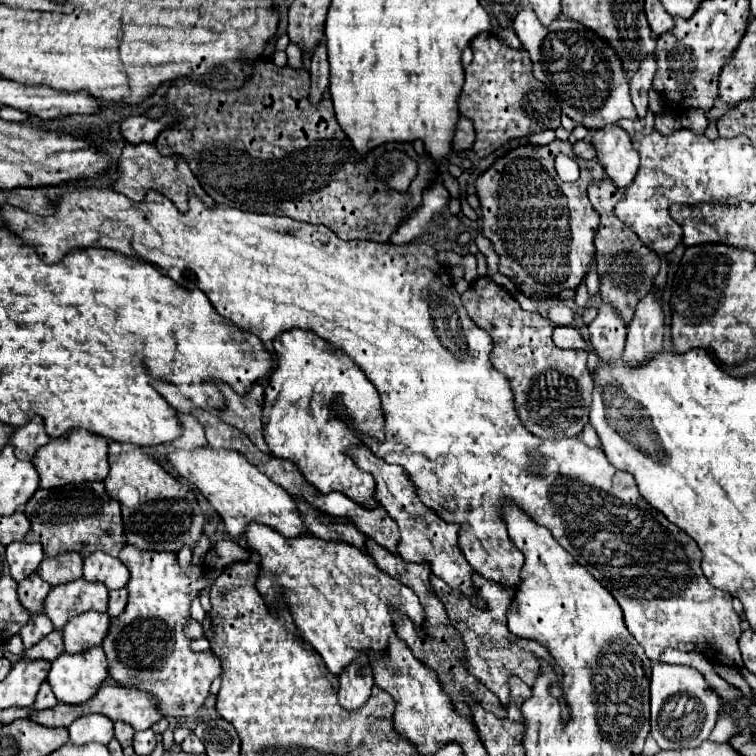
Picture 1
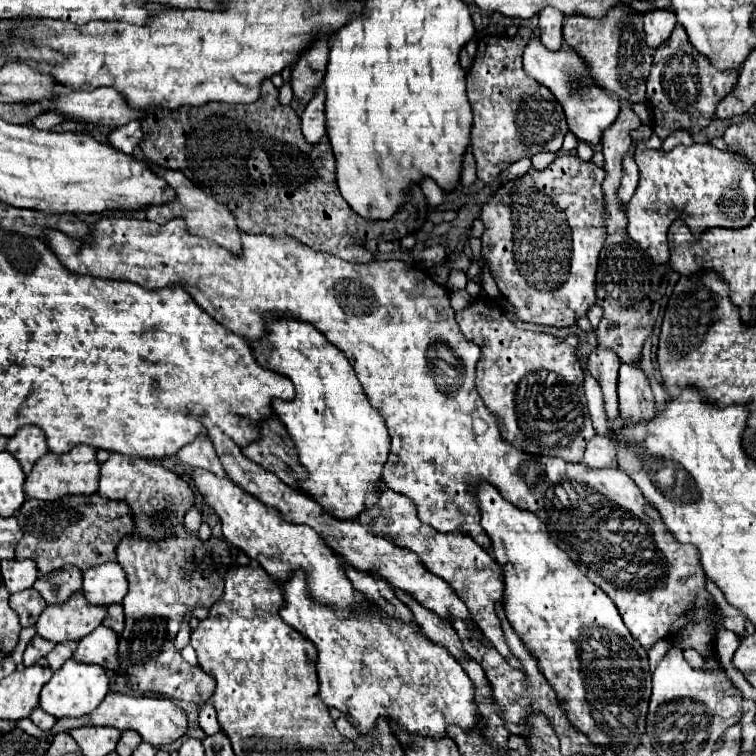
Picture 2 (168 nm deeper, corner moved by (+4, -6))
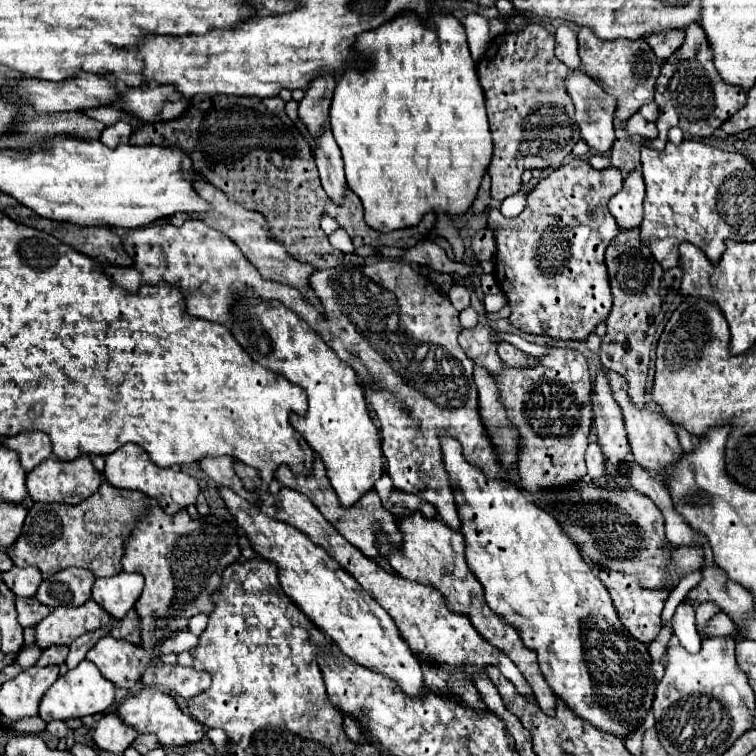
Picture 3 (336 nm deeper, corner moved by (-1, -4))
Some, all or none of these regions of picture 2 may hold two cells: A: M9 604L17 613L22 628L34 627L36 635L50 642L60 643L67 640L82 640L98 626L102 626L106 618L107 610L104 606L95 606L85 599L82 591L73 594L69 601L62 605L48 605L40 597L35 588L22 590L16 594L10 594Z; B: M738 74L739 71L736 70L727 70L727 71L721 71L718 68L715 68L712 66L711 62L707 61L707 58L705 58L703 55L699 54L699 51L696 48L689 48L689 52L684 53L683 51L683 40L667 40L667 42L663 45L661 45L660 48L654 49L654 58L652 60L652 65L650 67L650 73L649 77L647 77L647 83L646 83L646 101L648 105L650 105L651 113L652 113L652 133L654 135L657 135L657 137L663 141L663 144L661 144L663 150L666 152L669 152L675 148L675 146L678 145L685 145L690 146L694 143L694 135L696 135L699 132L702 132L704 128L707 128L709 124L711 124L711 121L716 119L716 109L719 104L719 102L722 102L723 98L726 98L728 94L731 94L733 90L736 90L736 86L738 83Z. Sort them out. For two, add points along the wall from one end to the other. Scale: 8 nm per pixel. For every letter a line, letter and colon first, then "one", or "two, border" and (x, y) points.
A: two, border (48, 605), (38, 615), (35, 626)
B: two, border (692, 137), (684, 129), (676, 129), (662, 140)

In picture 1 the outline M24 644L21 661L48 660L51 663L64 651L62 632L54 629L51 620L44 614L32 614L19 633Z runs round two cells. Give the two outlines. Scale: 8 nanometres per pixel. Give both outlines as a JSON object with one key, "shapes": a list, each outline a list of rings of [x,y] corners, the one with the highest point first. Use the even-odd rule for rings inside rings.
{"shapes":[[[[32,614],[29,621],[24,624],[18,635],[24,644],[24,649],[31,648],[31,645],[37,644],[41,638],[53,632],[54,626],[47,615],[44,614]]],[[[53,629],[53,632],[41,638],[37,644],[31,645],[31,648],[24,649],[21,661],[30,662],[35,660],[48,660],[51,663],[58,658],[64,651],[62,632]]]]}

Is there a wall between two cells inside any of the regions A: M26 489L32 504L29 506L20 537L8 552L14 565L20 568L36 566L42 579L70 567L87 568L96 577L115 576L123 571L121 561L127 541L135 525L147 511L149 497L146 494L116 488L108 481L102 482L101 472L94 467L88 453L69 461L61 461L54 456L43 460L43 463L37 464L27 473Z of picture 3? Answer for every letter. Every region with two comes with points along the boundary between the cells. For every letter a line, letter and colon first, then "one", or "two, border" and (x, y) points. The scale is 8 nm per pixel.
A: two, border (102, 482), (91, 496), (78, 503), (32, 503)

